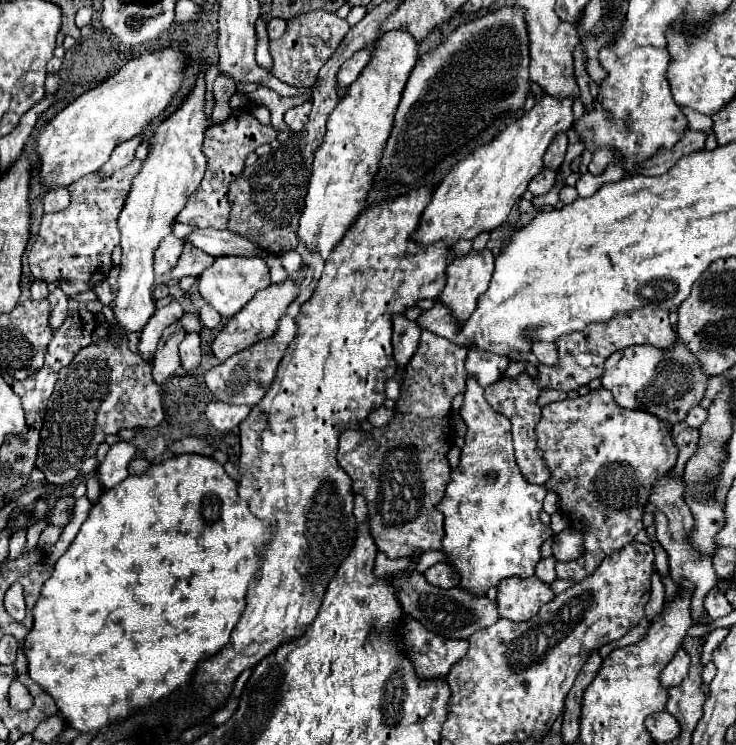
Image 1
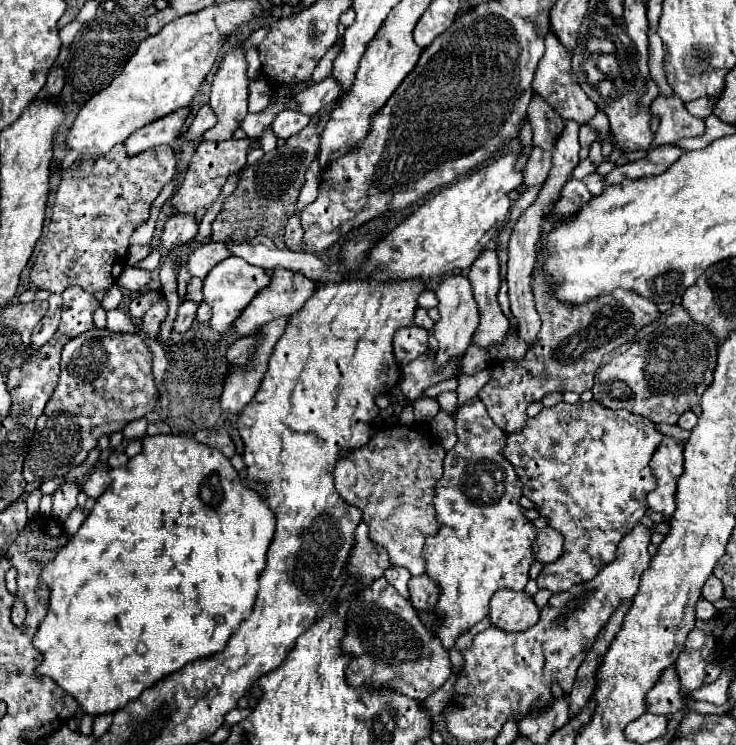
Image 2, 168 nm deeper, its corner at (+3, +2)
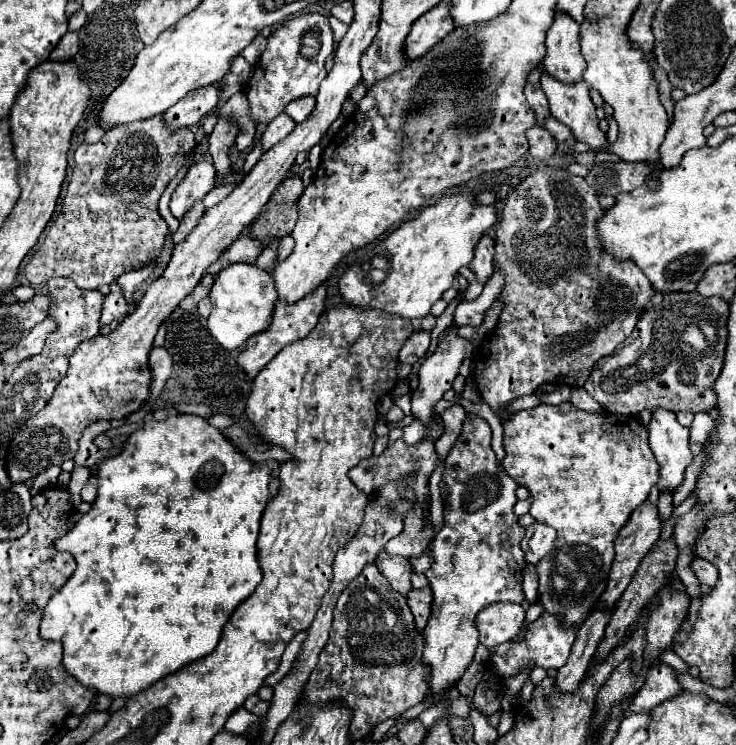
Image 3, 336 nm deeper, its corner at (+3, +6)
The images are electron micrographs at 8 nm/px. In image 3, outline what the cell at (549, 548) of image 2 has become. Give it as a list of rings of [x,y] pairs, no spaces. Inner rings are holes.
[[[533,523],[529,527],[531,535],[527,539],[527,535],[523,537],[523,551],[525,551],[525,557],[527,557],[527,563],[539,563],[547,551],[553,549],[553,543],[557,539],[557,531],[549,525],[543,525],[543,523]]]

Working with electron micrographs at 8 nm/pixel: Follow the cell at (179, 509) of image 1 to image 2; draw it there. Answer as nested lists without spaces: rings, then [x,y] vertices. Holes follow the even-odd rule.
[[[145,435],[141,443],[141,453],[131,457],[127,465],[109,469],[109,489],[97,499],[95,509],[87,515],[79,531],[69,539],[65,547],[57,551],[53,563],[47,563],[41,573],[41,581],[51,587],[51,599],[47,617],[43,619],[39,631],[33,637],[33,645],[43,653],[43,661],[35,671],[39,675],[51,677],[61,689],[65,689],[79,701],[85,713],[93,715],[123,709],[129,701],[137,699],[147,687],[151,687],[159,679],[171,675],[173,671],[179,671],[195,659],[203,659],[207,655],[215,655],[215,651],[223,651],[225,643],[229,641],[229,635],[237,631],[239,623],[247,619],[247,615],[253,609],[253,601],[259,587],[259,575],[265,567],[265,553],[275,531],[275,513],[267,507],[263,495],[243,485],[239,473],[233,469],[231,461],[221,451],[197,443],[193,437],[185,435]]]

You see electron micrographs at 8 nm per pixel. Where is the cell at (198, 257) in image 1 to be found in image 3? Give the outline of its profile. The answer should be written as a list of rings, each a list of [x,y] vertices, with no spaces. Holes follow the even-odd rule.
[[[241,235],[235,243],[231,243],[231,247],[227,247],[227,251],[223,251],[223,255],[215,263],[211,263],[207,273],[209,275],[217,275],[229,263],[239,263],[239,261],[255,263],[257,257],[259,257],[259,247],[261,247],[261,243],[257,239]]]

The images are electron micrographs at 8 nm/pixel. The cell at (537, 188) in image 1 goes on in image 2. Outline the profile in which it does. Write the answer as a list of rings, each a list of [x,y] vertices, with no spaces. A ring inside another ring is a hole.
[[[533,147],[531,155],[529,155],[529,161],[527,161],[527,167],[523,171],[525,171],[523,183],[527,187],[541,185],[547,179],[549,171],[551,171],[551,153],[543,151],[539,147]]]

